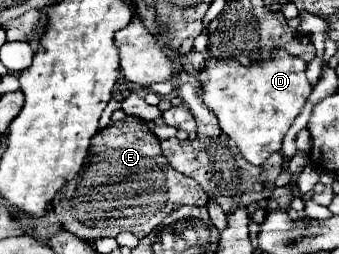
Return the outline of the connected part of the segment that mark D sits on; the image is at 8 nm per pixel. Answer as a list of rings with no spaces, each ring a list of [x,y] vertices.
[[[279,51],[277,55],[273,55],[271,61],[267,63],[255,63],[255,65],[241,65],[239,61],[211,61],[205,67],[205,73],[201,75],[201,97],[205,101],[205,105],[217,115],[219,119],[219,127],[231,135],[231,139],[235,139],[239,151],[243,153],[243,157],[253,163],[253,165],[261,165],[265,163],[265,159],[281,149],[283,137],[289,131],[293,119],[301,113],[309,93],[311,93],[311,85],[305,77],[305,67],[307,63],[303,63],[301,59],[295,59],[293,55]]]

